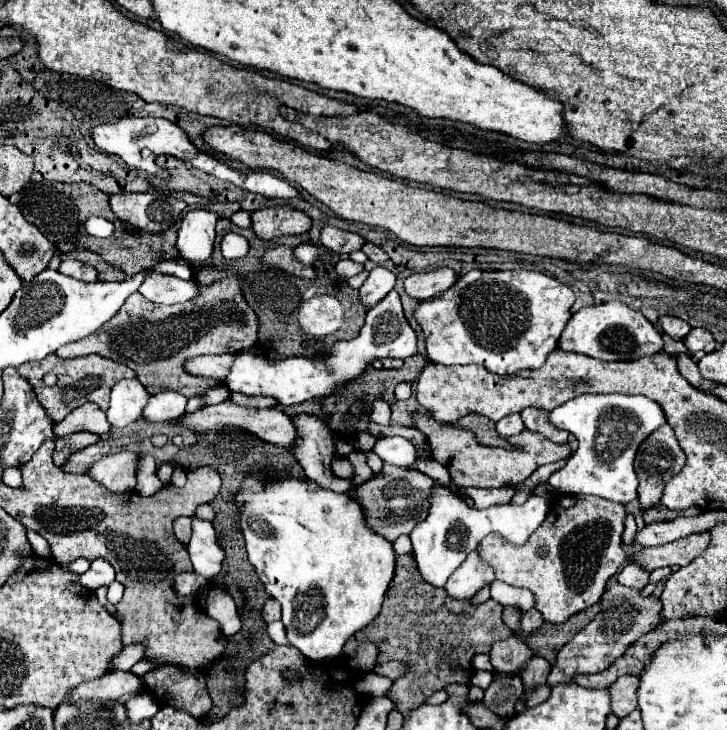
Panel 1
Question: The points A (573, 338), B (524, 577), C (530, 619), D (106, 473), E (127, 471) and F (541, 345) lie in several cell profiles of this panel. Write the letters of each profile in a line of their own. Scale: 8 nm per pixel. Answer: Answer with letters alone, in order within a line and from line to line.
A
B
C
D E
F

